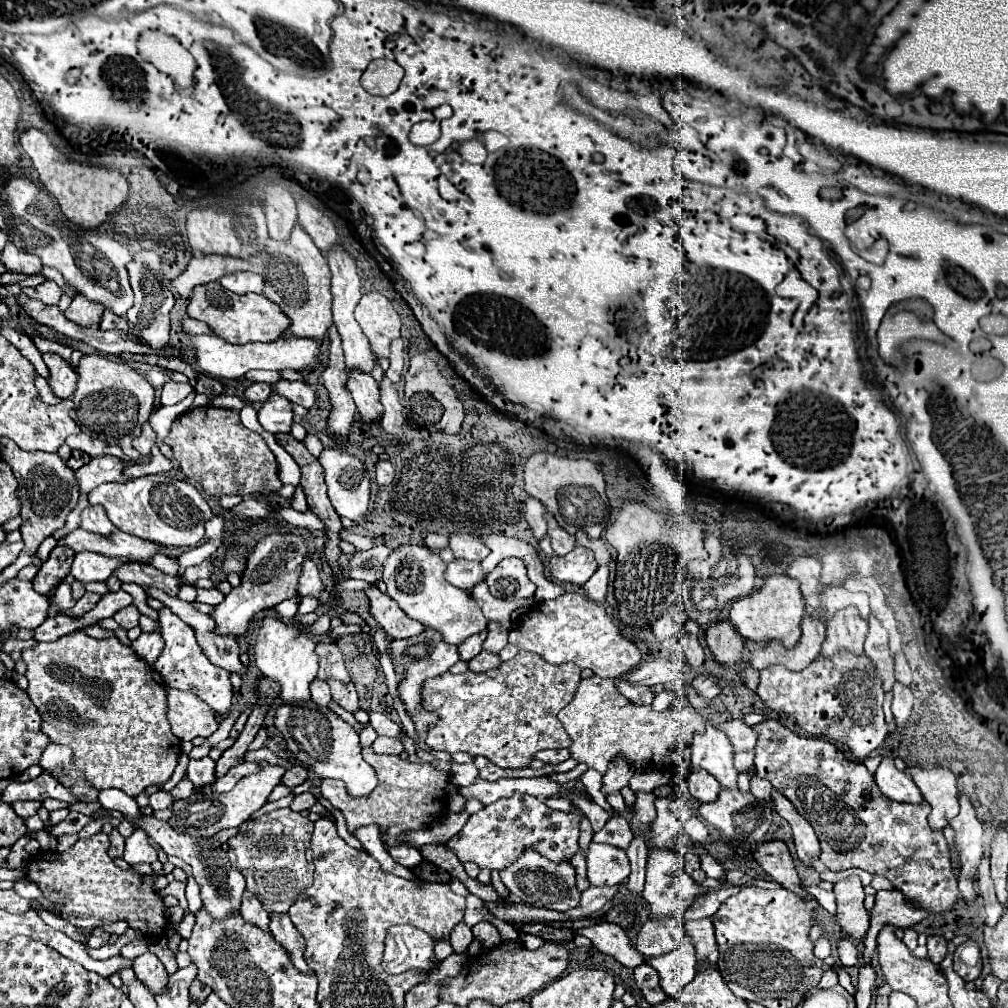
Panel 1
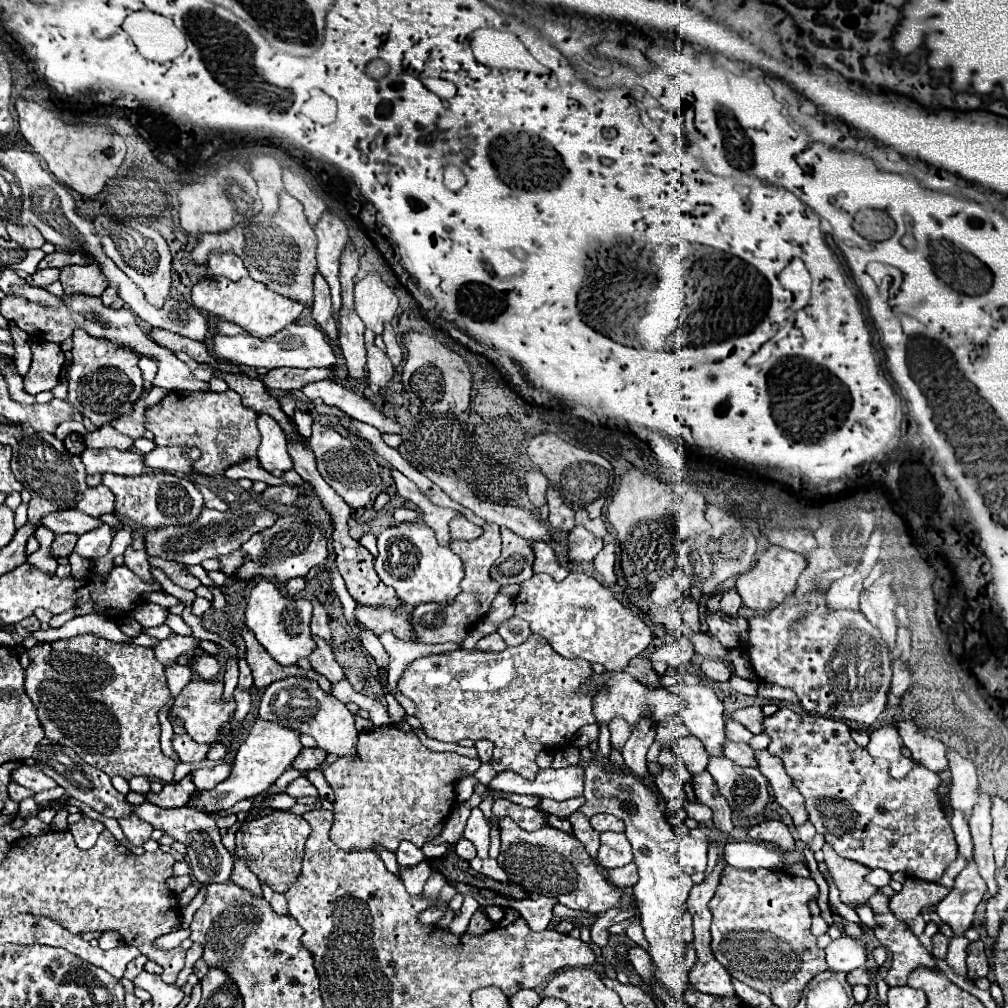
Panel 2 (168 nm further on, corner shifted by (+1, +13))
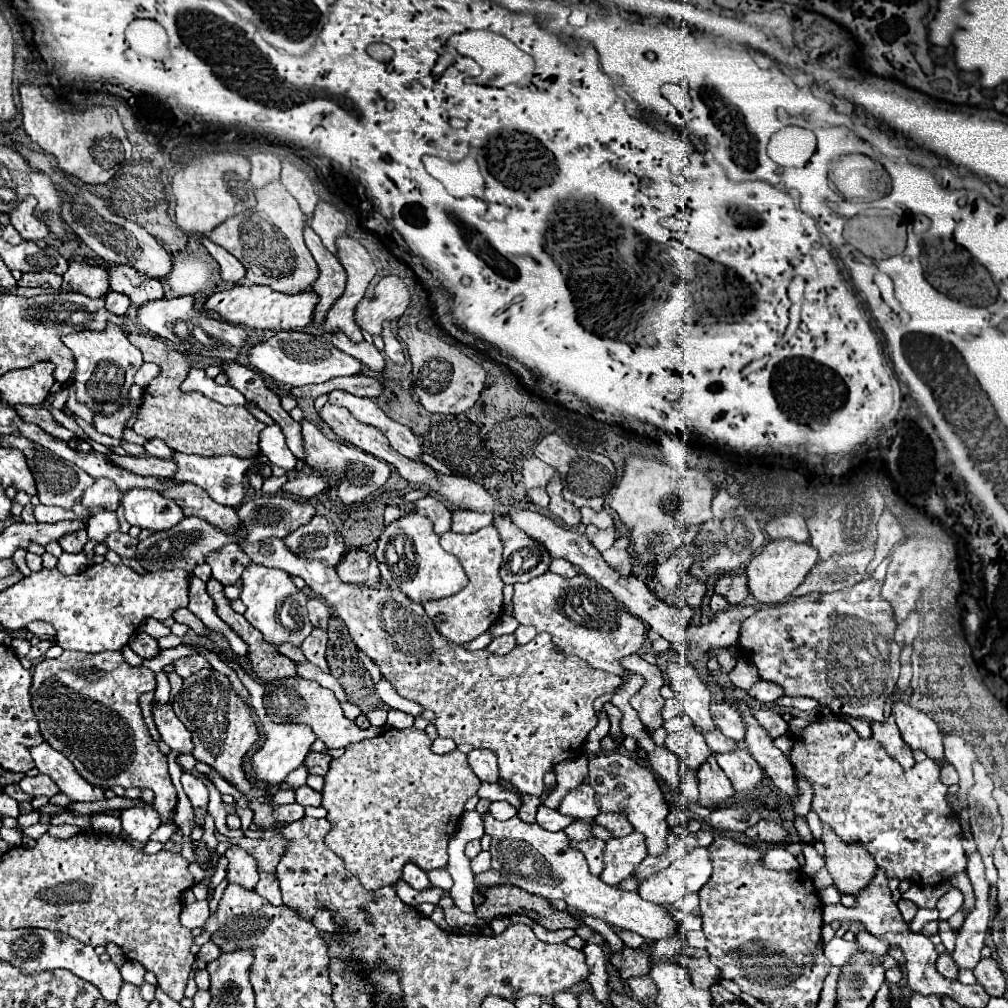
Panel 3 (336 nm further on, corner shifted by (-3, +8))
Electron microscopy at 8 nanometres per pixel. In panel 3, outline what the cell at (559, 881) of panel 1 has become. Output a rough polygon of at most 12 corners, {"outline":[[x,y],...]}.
{"outline":[[482,815],[504,883],[646,941],[680,923],[590,875],[564,831]]}

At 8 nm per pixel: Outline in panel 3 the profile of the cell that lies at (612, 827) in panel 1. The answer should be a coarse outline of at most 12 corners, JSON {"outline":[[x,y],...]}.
{"outline":[[600,813],[596,823],[614,837],[634,831],[622,813]]}

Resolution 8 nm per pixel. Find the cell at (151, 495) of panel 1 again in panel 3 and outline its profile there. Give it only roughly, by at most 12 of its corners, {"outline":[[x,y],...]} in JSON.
{"outline":[[152,489],[124,493],[126,521],[162,531],[184,519]]}

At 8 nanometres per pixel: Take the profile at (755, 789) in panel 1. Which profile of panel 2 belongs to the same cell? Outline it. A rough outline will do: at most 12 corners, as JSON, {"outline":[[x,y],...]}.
{"outline":[[724,744],[724,756],[740,766],[758,768],[748,744]]}

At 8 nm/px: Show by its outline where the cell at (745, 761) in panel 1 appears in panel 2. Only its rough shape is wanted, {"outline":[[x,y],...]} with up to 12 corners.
{"outline":[[726,722],[730,742],[750,742],[754,736],[742,724]]}

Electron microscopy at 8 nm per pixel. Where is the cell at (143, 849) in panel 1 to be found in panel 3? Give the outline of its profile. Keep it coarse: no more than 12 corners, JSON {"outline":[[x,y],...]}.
{"outline":[[150,803],[122,809],[122,829],[146,843],[162,823]]}

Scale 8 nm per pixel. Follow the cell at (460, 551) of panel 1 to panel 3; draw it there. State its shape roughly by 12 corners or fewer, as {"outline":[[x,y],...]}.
{"outline":[[456,509],[452,531],[474,533],[492,525],[492,513]]}

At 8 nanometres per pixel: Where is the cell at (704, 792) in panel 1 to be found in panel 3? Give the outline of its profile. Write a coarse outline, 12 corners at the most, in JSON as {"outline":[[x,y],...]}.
{"outline":[[686,727],[664,743],[692,771],[712,753],[704,737]]}

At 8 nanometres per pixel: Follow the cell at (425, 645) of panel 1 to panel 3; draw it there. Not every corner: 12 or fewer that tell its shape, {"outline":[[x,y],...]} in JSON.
{"outline":[[492,525],[440,545],[468,585],[426,601],[436,629],[468,643],[502,613],[502,541]]}

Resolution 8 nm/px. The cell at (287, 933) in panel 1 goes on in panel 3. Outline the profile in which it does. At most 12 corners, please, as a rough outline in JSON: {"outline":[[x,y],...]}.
{"outline":[[260,871],[254,891],[272,905],[282,905],[278,881],[272,873]]}

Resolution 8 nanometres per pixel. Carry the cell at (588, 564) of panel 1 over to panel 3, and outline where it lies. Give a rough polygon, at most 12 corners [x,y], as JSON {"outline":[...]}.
{"outline":[[586,527],[586,535],[598,551],[616,541],[616,527]]}

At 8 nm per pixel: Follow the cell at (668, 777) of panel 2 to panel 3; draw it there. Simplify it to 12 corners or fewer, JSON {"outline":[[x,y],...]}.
{"outline":[[664,745],[648,753],[652,771],[680,789],[680,761]]}

